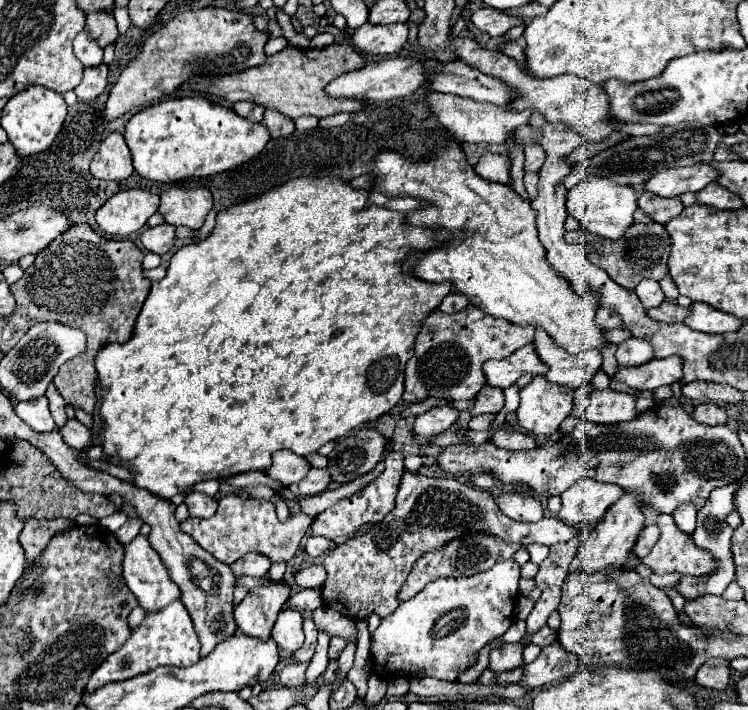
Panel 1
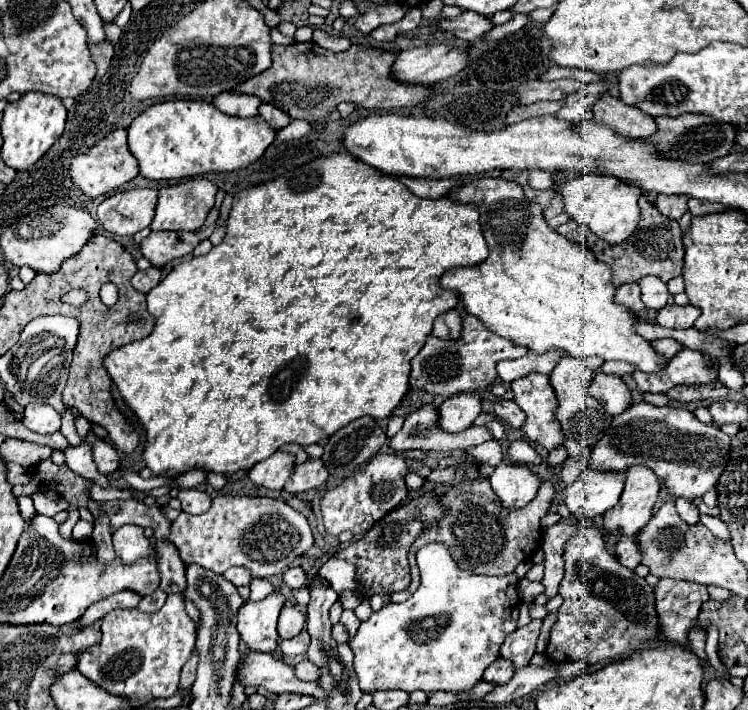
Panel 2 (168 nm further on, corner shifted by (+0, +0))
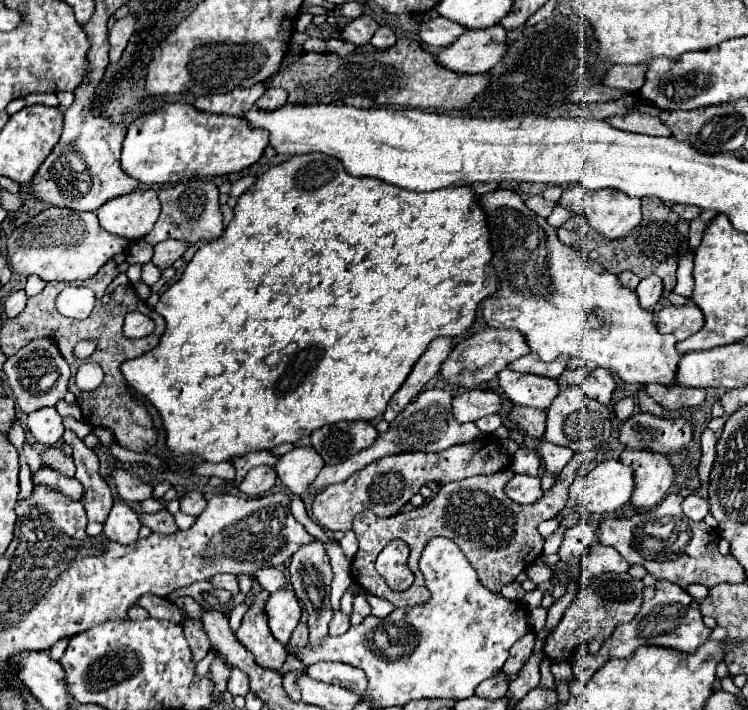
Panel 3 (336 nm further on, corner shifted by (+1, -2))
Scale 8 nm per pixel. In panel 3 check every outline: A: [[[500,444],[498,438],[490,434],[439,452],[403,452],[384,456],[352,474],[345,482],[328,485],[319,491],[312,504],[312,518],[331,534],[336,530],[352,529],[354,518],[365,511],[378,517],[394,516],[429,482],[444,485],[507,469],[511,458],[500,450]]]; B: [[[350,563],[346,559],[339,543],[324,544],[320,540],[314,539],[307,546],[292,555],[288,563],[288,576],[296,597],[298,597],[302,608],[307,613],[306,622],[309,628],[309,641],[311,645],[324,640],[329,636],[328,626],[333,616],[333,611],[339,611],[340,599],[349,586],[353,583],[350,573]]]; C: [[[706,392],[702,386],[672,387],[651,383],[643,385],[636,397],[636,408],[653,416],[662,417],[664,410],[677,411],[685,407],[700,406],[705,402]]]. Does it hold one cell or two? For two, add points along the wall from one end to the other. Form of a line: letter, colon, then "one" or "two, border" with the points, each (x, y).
A: one
B: two, border (325, 544), (324, 549), (332, 569), (330, 604), (333, 610)
C: two, border (642, 387), (652, 398), (663, 410)

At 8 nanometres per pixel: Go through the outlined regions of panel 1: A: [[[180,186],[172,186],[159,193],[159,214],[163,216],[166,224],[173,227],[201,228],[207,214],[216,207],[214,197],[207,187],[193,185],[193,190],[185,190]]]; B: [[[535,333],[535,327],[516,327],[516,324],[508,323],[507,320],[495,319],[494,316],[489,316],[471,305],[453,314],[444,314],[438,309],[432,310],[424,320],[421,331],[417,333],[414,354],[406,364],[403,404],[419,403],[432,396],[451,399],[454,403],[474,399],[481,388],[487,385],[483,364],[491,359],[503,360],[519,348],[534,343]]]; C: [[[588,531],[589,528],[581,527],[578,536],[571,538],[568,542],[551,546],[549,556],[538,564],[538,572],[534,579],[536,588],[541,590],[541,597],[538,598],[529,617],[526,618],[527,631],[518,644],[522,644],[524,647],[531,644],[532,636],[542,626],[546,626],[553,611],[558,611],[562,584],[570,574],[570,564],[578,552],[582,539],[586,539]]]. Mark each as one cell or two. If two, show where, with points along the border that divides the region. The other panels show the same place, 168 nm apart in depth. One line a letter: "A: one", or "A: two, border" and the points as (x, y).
A: one
B: one
C: one

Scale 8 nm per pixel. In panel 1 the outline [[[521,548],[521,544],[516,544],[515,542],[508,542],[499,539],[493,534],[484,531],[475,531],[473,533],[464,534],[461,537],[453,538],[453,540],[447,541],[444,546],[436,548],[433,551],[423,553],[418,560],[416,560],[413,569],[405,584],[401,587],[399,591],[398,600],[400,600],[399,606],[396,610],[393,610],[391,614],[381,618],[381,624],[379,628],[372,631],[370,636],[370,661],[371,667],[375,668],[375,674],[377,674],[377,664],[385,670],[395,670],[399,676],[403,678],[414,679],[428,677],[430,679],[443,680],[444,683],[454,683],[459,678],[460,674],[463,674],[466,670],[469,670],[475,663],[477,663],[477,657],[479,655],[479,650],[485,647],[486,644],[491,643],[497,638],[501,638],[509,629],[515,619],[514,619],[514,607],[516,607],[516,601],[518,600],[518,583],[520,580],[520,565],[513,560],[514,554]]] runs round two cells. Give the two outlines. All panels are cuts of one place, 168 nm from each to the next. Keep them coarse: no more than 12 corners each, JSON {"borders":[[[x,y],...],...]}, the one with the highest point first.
{"borders":[[[475,531],[423,553],[398,600],[436,578],[470,577],[521,544]],[[520,565],[436,578],[381,618],[371,667],[454,683],[514,619]]]}

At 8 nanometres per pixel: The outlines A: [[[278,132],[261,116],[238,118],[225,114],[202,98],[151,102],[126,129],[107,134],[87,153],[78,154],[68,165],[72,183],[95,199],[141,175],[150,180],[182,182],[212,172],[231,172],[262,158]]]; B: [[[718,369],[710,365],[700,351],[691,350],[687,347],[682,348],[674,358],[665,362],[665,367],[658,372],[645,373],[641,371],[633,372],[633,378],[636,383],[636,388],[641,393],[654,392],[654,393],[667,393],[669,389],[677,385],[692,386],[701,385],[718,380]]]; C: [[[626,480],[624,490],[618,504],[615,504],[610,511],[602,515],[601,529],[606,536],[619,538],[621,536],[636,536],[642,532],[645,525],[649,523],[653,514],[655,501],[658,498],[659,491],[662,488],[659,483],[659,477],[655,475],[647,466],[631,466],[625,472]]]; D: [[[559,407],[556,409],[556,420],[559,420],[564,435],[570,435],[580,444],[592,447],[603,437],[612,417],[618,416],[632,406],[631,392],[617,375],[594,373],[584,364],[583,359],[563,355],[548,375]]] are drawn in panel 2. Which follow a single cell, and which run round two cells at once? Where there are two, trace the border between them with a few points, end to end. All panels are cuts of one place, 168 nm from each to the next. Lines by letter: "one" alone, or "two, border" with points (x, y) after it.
A: two, border (126, 129), (128, 150), (136, 159), (138, 173)
B: one
C: one
D: two, border (594, 373), (588, 387), (589, 394), (612, 416)

